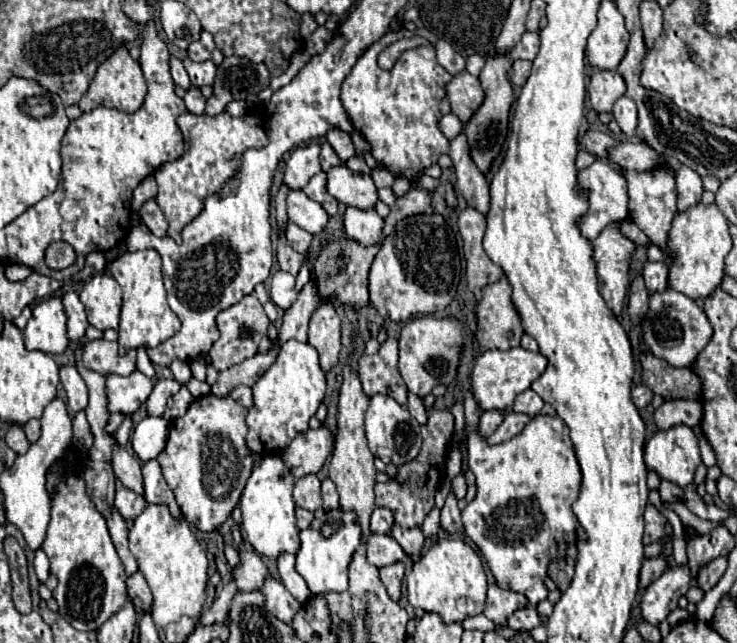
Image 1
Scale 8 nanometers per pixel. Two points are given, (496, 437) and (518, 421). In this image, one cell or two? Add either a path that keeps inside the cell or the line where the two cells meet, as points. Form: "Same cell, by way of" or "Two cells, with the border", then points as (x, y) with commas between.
Same cell, by way of (503, 428)

